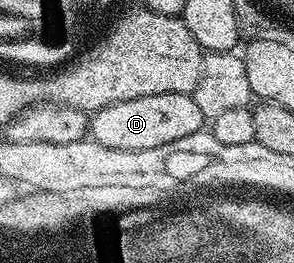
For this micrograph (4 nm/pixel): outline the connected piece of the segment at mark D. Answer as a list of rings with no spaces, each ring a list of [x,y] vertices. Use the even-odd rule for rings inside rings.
[[[157,93],[153,97],[137,97],[133,101],[121,101],[94,112],[89,119],[89,135],[96,143],[109,145],[109,149],[157,149],[157,145],[169,145],[171,141],[181,141],[191,133],[204,130],[205,118],[197,107],[194,94]]]

